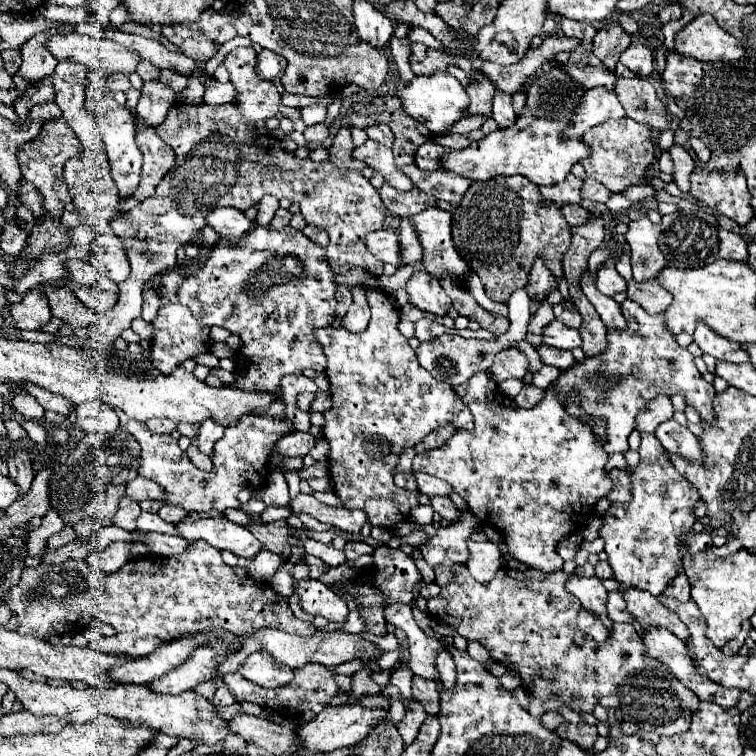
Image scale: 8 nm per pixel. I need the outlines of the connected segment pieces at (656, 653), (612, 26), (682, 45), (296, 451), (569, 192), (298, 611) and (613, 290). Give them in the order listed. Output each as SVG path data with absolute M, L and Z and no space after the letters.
M652 627L652 629L646 629L642 641L646 643L648 655L654 657L654 659L658 659L658 661L662 661L662 663L666 663L666 667L676 675L676 679L680 679L690 691L694 691L700 701L718 703L718 705L724 707L724 709L728 709L728 707L732 709L732 707L738 705L738 699L740 699L740 693L742 693L742 691L738 691L738 689L726 689L726 687L716 687L714 681L710 681L706 675L700 675L700 673L696 671L694 663L692 663L692 657L688 655L686 643L680 641L676 635L672 635L672 633L666 631L666 629L654 629L654 627Z
M612 21L612 23L604 23L596 37L594 37L594 47L592 53L610 69L614 71L616 63L618 63L618 55L622 49L626 49L630 45L630 37L624 33L624 29Z
M698 15L682 27L676 37L676 51L700 61L738 61L744 55L742 43L726 33L712 15Z
M296 431L276 441L276 451L286 457L304 457L314 447L314 435L308 431Z
M572 173L558 185L554 187L540 187L540 195L542 195L542 203L554 203L556 207L568 205L568 203L578 203L580 201L580 187L582 187L582 179L574 177Z
M295 592L289 597L288 602L290 609L298 619L309 622L313 621L313 615L303 612L303 609L299 605L299 596Z
M618 244L615 255L601 265L597 271L596 286L604 295L608 295L608 297L614 297L616 293L626 291L626 281L616 271L616 262L622 253L622 248Z

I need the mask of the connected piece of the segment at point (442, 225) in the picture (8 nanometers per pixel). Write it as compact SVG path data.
M430 207L418 215L412 215L410 219L424 249L422 263L426 273L434 277L440 275L466 277L470 269L466 267L464 259L458 255L458 251L454 251L452 245L450 235L452 215L440 207Z

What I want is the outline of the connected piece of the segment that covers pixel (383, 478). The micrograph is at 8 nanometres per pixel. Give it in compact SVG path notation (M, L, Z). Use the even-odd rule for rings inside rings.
M370 291L368 303L372 309L372 319L362 333L348 333L342 327L326 327L314 331L314 337L322 345L328 359L326 375L330 379L330 395L334 403L332 409L324 411L326 425L322 427L322 435L330 445L330 481L334 483L334 491L340 497L342 505L348 509L362 509L368 515L372 527L392 531L396 523L408 521L410 509L418 505L418 491L402 491L394 487L392 477L396 473L400 455L408 447L422 443L428 433L444 425L472 431L474 421L470 409L462 403L458 393L420 367L414 349L408 345L408 339L402 337L402 333L398 331L400 315L388 295Z

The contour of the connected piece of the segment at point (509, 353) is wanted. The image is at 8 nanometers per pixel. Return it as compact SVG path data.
M512 347L512 349L498 353L494 357L492 367L486 373L494 383L500 383L500 381L506 381L506 379L512 379L512 377L522 379L526 375L526 371L528 371L526 355Z

